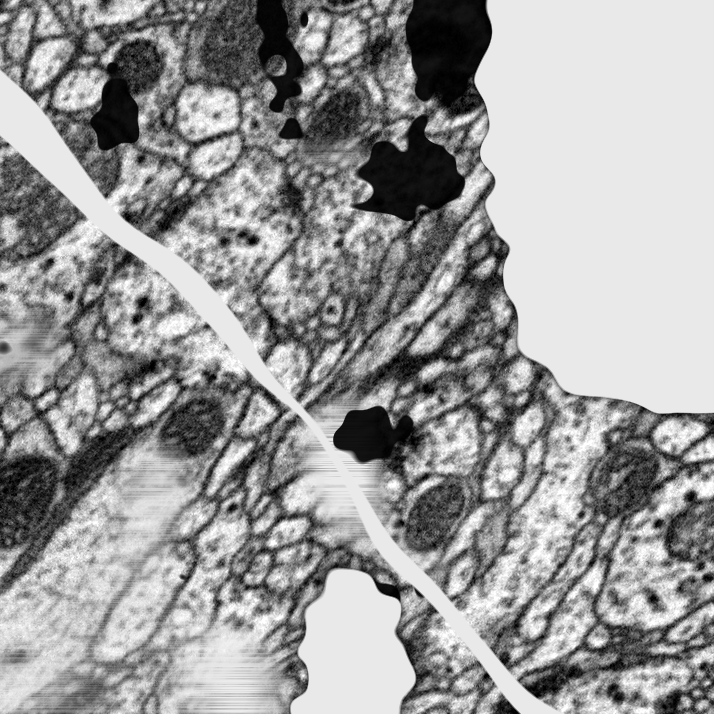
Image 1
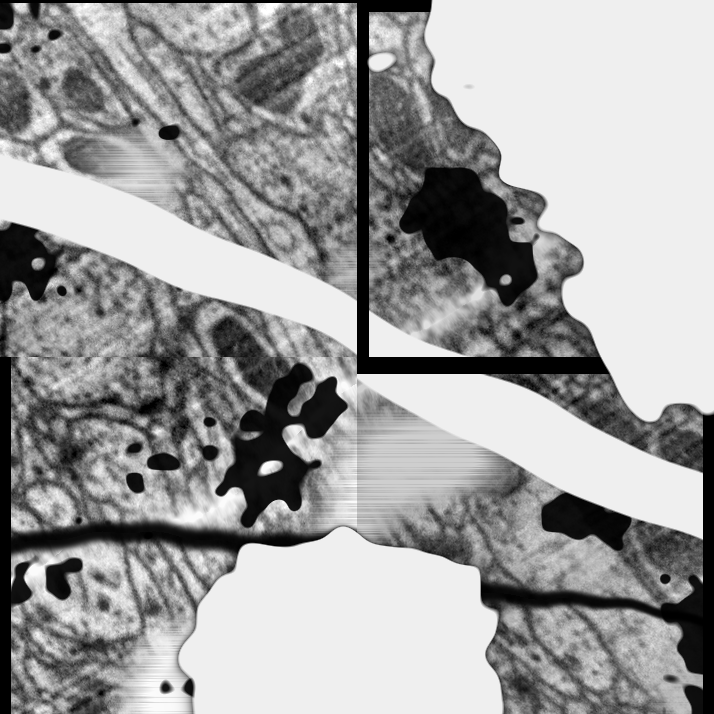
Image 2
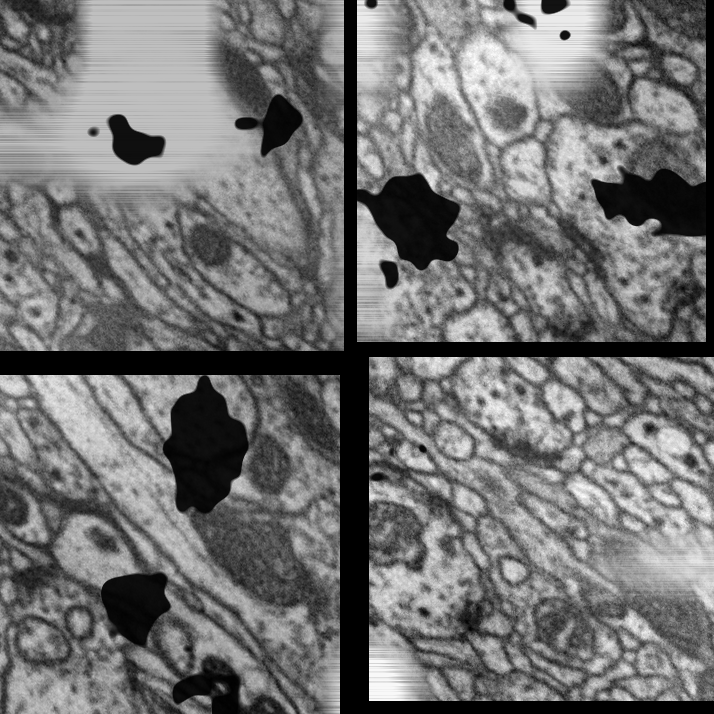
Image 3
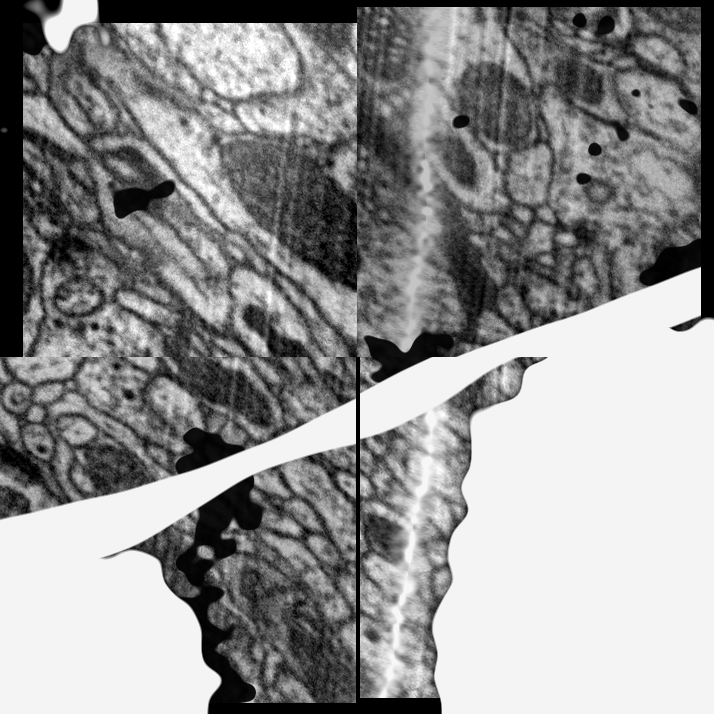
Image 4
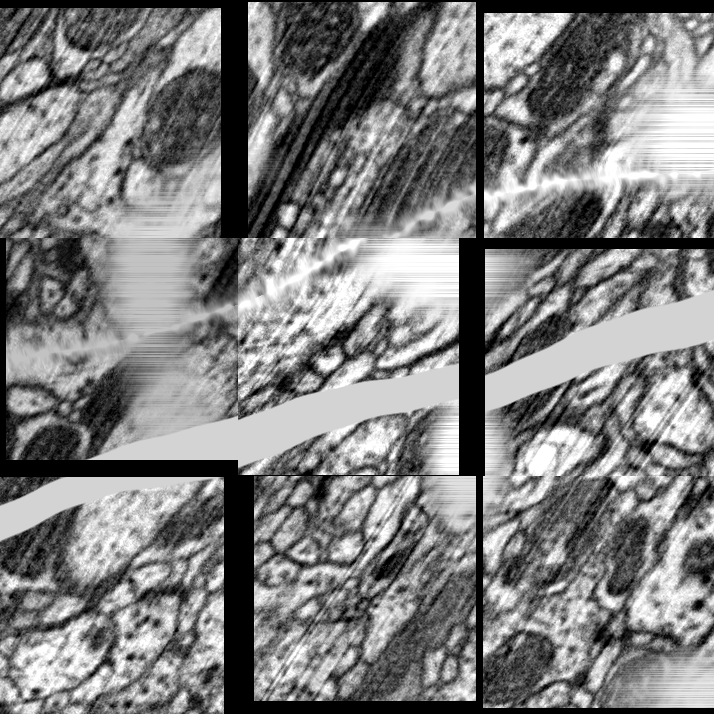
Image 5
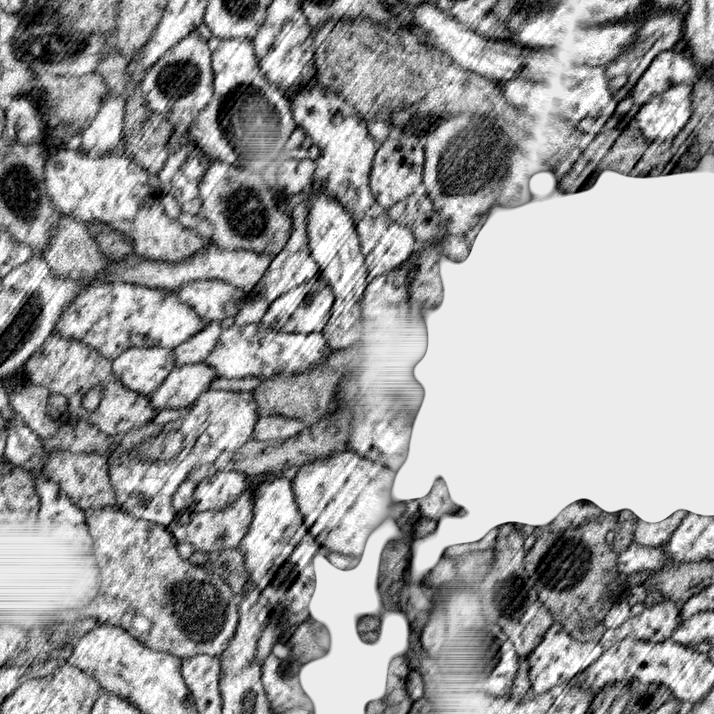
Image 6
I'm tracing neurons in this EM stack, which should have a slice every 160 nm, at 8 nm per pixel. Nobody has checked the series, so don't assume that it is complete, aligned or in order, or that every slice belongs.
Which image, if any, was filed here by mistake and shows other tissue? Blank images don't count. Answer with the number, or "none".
6

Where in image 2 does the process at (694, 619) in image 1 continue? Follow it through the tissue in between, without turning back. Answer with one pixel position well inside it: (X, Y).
(64, 651)

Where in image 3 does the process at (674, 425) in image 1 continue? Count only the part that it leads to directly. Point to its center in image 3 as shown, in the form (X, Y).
(453, 441)

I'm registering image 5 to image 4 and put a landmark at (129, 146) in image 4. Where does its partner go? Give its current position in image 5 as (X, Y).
(611, 121)

